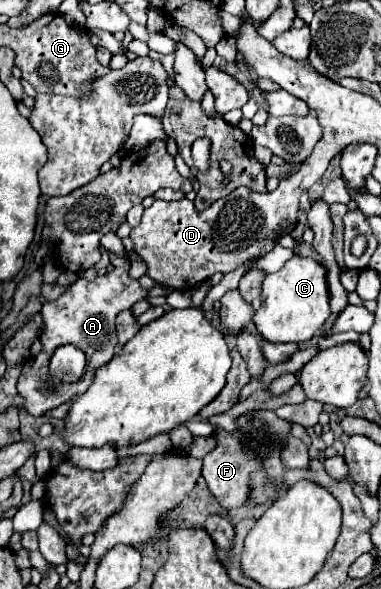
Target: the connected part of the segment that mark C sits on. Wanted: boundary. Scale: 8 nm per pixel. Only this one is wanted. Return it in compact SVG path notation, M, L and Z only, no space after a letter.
M294 255L286 265L266 275L262 283L262 307L254 313L254 333L272 343L298 343L314 337L332 315L330 289L324 265L312 257Z

